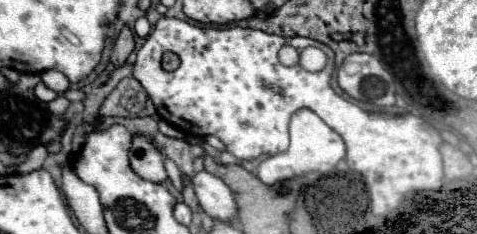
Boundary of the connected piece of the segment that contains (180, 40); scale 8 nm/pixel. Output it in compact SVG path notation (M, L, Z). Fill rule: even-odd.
M162 16L150 36L146 38L144 46L138 52L132 76L142 84L150 100L154 102L154 108L162 120L176 126L186 136L216 136L224 142L226 150L242 160L252 160L260 156L272 156L278 152L284 152L288 148L290 136L288 136L288 124L292 114L296 114L302 108L312 110L318 114L334 132L338 132L346 144L346 164L360 172L364 178L364 184L370 192L370 210L380 216L386 212L392 212L398 206L398 198L402 198L408 192L422 192L422 190L438 190L444 182L442 174L442 156L440 156L440 144L442 136L440 132L428 124L424 118L418 118L414 114L388 114L388 112L366 112L354 102L346 100L344 96L336 94L330 86L334 70L334 52L320 42L314 42L310 38L282 38L274 34L266 34L252 28L200 28L192 26L184 20L166 18ZM282 46L294 46L298 52L302 52L308 46L320 46L320 50L328 56L328 62L324 70L320 72L308 72L300 64L296 66L284 66L278 60L278 52ZM162 52L176 52L182 62L176 70L166 72L160 66Z

